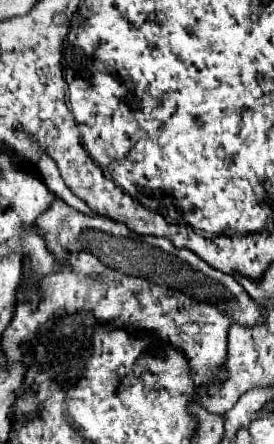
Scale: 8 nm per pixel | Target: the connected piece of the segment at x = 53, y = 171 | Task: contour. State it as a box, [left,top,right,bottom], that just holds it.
[37,155,97,215]

